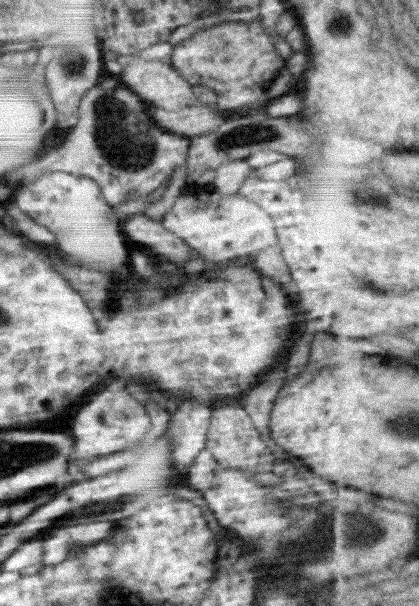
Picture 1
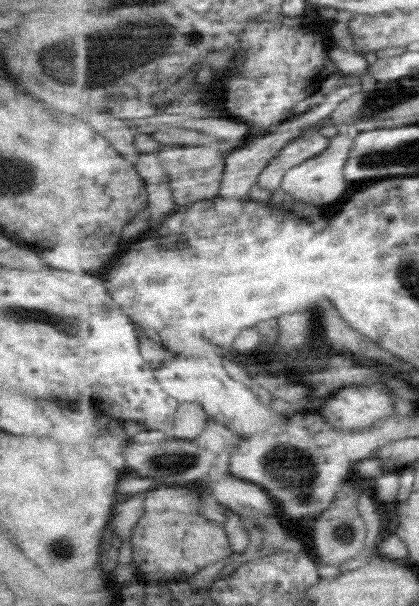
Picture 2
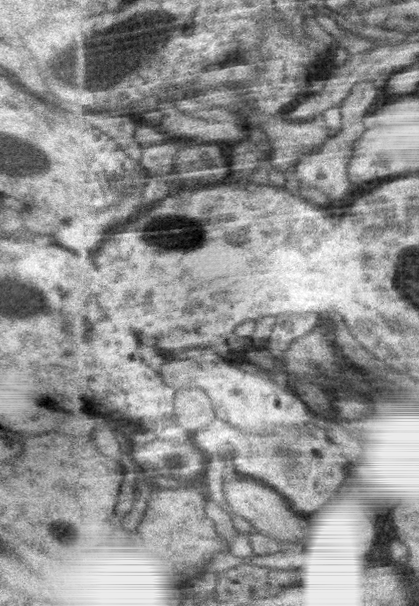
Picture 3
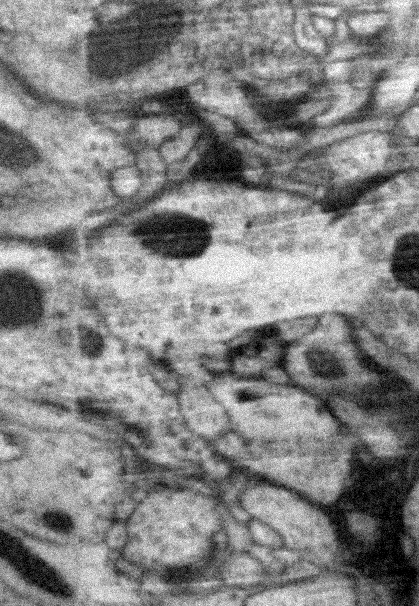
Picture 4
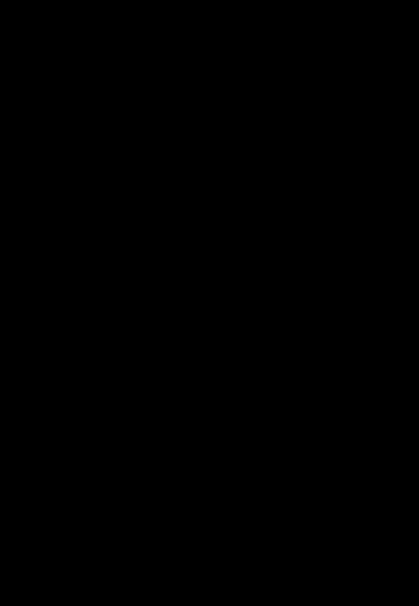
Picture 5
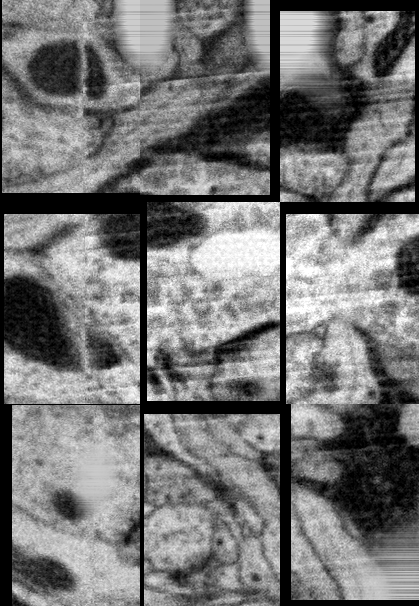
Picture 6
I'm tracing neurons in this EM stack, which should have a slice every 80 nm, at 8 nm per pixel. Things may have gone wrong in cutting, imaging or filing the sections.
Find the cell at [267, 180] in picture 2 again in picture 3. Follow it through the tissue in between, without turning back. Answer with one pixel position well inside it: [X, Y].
[290, 142]

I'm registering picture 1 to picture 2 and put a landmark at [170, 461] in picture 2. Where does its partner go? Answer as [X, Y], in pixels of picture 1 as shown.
[240, 140]

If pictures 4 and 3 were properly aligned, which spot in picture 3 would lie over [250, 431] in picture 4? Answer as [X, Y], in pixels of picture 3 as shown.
[242, 426]

